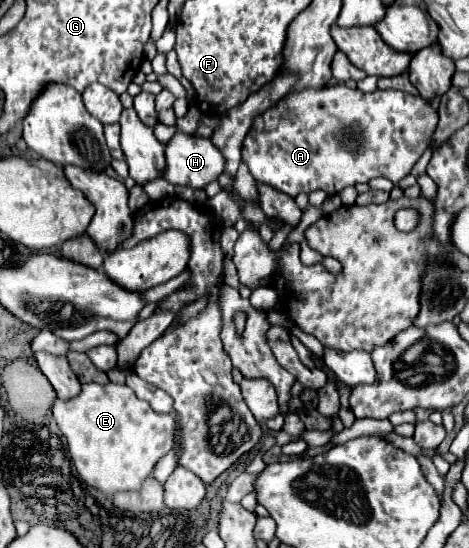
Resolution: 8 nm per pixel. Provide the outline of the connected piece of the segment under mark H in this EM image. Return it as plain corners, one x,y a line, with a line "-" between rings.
178,132
166,144
166,180
204,190
226,170
226,158
208,138

